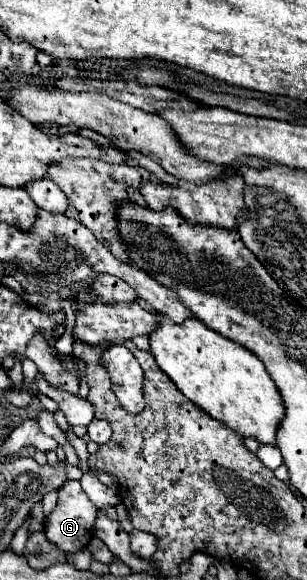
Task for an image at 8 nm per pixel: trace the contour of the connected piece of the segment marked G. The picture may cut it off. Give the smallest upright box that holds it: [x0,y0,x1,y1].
[45,481,97,553]

